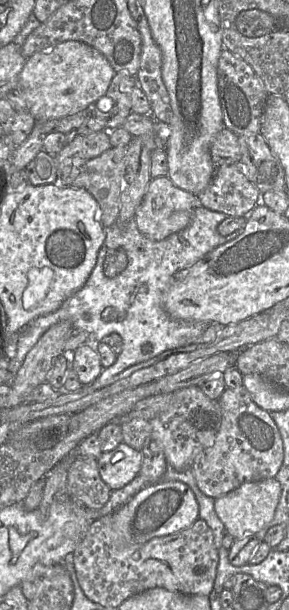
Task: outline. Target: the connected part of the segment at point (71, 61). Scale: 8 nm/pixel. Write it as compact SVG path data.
M66 41L27 59L17 89L36 122L59 120L85 110L105 96L115 73L106 57L94 47L80 41Z

